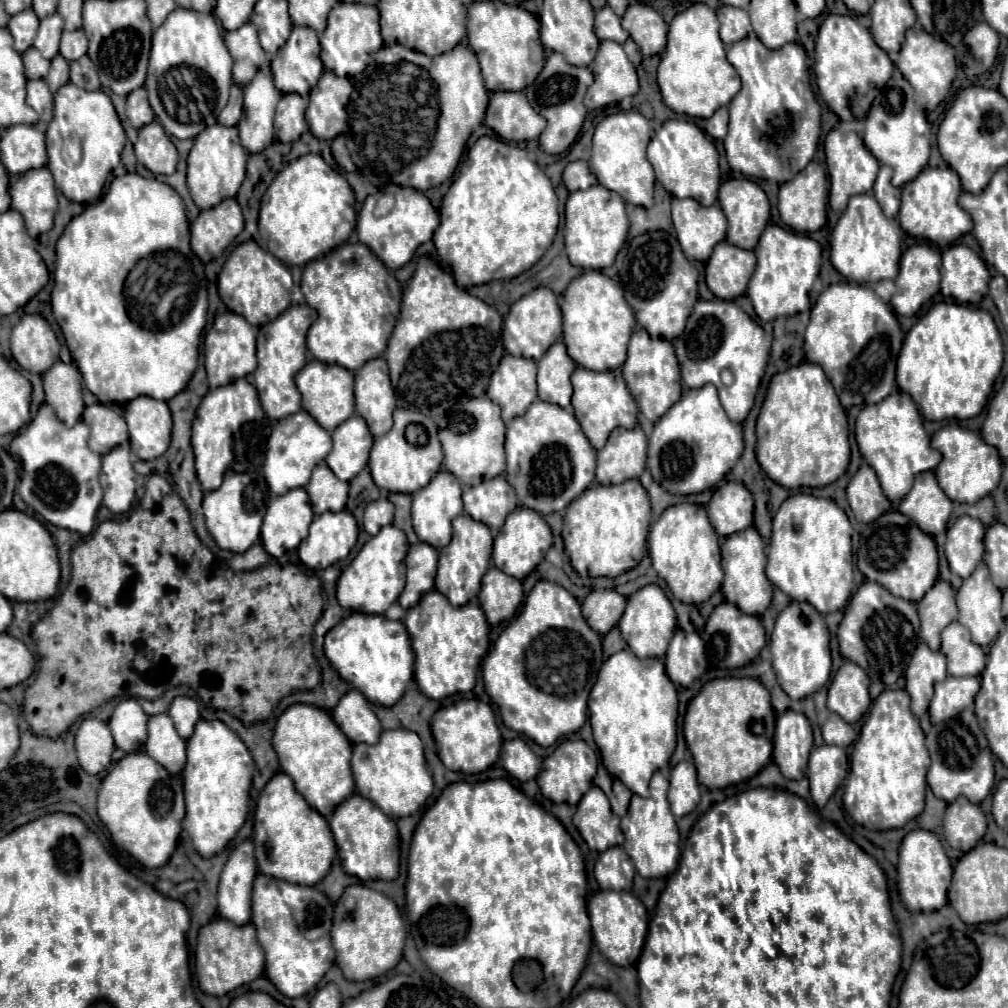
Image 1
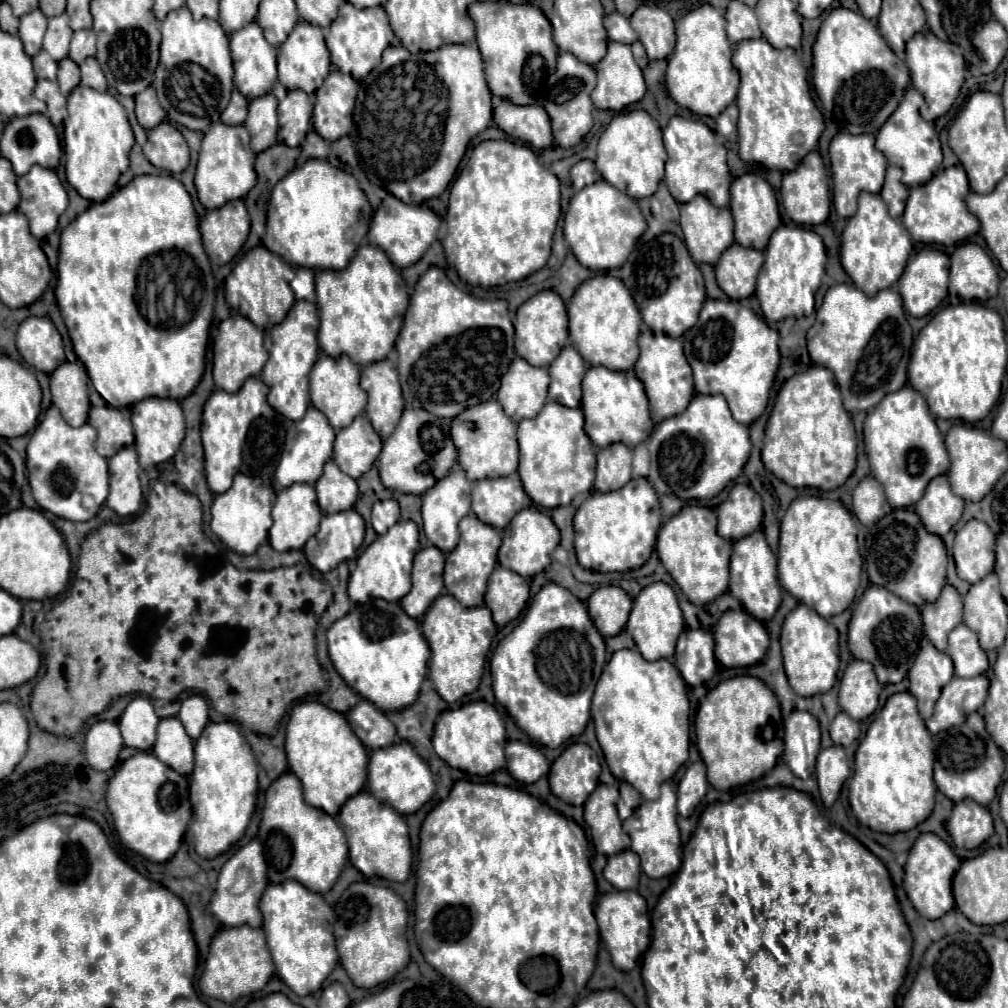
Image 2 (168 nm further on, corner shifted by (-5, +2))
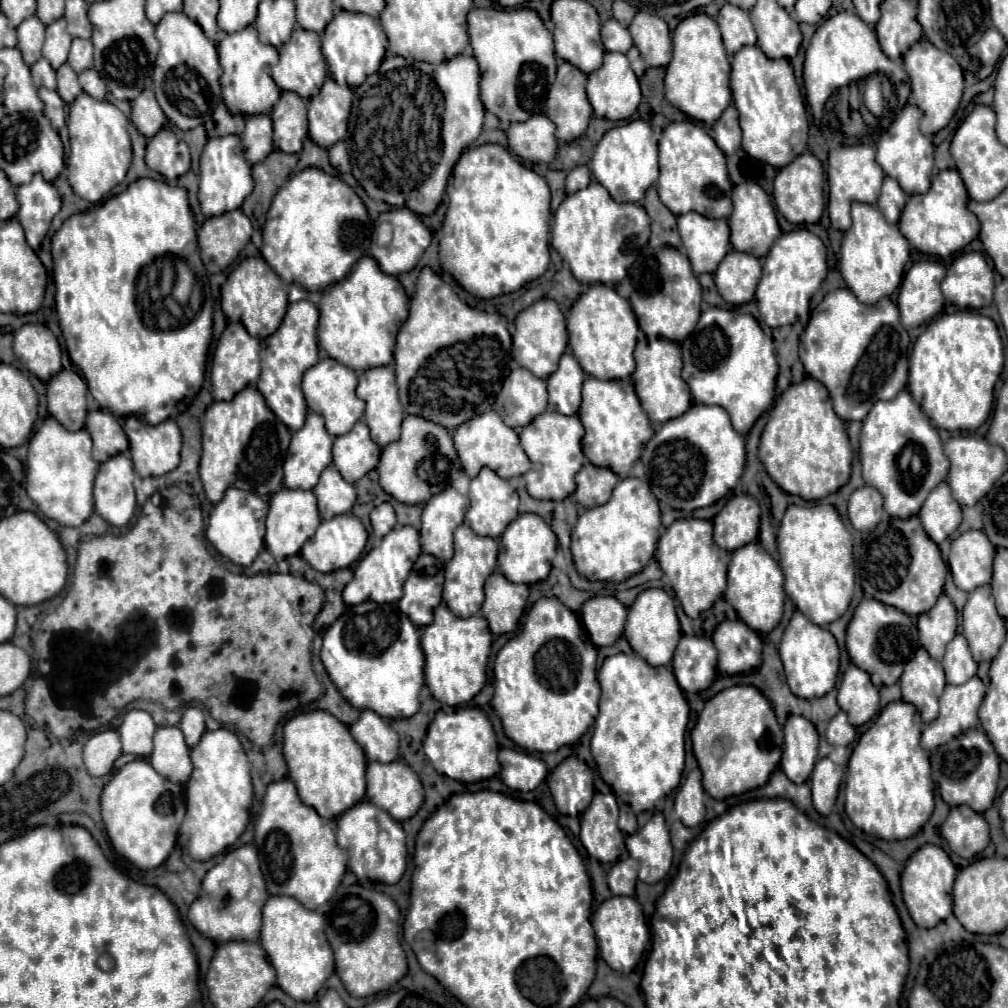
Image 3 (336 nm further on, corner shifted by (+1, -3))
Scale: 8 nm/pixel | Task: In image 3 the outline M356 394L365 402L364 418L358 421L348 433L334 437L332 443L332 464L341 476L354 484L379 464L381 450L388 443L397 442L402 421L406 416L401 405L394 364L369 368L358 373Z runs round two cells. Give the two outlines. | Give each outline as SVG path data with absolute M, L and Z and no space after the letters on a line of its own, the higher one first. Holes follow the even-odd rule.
M394 364L369 368L358 373L356 394L365 402L363 422L369 426L370 436L378 447L385 448L388 443L397 442L406 413L398 396Z
M360 420L348 433L334 437L332 464L344 479L354 484L376 469L381 450L370 436L369 426Z

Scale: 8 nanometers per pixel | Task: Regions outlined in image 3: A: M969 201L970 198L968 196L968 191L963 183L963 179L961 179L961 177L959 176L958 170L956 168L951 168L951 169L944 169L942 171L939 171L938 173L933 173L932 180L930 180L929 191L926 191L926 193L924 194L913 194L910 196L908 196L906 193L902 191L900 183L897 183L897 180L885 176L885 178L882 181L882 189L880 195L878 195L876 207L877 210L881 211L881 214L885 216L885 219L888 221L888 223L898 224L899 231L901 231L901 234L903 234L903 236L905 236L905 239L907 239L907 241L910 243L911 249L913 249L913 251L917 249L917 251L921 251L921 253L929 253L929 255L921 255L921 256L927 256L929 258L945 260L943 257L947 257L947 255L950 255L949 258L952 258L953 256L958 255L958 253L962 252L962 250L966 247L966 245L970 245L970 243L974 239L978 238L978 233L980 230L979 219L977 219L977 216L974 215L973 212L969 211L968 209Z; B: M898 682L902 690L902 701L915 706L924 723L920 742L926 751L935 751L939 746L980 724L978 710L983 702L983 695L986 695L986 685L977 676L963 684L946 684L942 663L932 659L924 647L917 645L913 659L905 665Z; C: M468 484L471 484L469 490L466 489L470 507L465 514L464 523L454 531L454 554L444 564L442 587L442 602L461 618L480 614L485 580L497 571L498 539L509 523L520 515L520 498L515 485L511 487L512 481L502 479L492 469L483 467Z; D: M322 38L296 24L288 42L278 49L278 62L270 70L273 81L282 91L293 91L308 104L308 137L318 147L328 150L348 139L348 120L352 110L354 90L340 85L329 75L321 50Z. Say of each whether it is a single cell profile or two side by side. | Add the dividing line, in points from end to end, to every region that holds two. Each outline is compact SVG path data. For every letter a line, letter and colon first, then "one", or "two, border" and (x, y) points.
A: two, border (908, 196), (899, 215), (898, 223)
B: two, border (946, 684), (938, 698), (937, 716), (931, 722), (924, 724)
C: two, border (464, 523), (477, 534), (486, 535), (497, 540)
D: two, border (329, 75), (321, 83), (317, 93), (306, 102)

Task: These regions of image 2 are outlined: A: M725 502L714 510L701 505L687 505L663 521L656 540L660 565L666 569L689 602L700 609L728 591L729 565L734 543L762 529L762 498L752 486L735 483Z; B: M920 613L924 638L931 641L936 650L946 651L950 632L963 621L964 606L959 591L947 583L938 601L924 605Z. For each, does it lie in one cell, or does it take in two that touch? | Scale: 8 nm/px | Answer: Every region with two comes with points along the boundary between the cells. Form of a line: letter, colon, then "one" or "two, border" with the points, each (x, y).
A: two, border (715, 510), (715, 517), (717, 519), (716, 531), (733, 543)
B: one

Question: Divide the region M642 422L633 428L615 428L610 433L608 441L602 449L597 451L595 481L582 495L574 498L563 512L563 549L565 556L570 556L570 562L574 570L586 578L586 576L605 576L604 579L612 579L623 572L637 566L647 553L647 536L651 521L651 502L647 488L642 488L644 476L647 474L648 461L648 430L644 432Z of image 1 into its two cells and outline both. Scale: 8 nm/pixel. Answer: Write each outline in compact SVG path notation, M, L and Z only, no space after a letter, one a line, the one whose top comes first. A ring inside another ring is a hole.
M642 422L633 428L615 428L610 433L608 441L597 451L595 481L599 485L620 484L626 480L642 479L647 474L648 461L648 430L644 432Z
M642 479L626 480L620 484L599 485L593 484L582 495L574 498L563 512L563 549L565 556L570 556L570 562L574 570L586 578L586 576L605 576L604 579L612 579L623 572L637 566L647 553L647 536L651 521L651 502L647 488L642 488Z

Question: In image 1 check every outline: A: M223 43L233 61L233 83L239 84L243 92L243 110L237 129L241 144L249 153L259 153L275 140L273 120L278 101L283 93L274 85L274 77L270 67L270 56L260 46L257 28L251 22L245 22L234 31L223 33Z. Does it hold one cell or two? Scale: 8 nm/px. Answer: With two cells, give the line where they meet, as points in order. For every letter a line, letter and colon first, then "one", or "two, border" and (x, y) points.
A: two, border (269, 65), (263, 64), (258, 67), (250, 79), (241, 86)

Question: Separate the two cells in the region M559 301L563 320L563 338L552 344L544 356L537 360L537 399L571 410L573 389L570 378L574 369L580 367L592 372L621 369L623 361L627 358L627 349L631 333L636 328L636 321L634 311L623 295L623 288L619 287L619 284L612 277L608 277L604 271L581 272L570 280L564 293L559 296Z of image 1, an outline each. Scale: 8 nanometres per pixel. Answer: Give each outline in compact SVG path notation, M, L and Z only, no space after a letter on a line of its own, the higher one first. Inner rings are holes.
M587 270L570 280L559 301L563 320L561 341L577 367L592 372L621 369L631 333L636 328L634 311L625 300L623 288L604 271Z
M563 341L552 344L537 360L537 399L571 410L570 378L576 363L567 354Z

